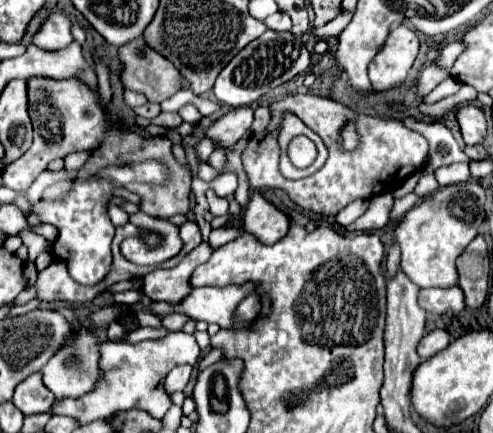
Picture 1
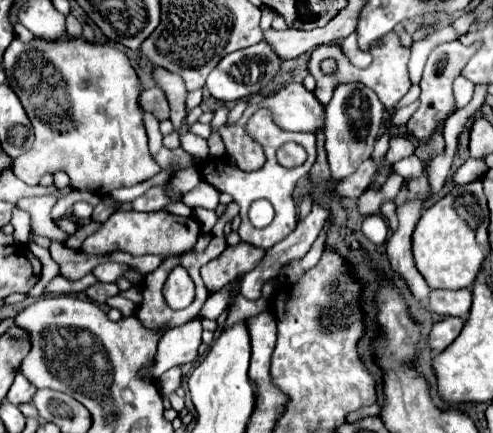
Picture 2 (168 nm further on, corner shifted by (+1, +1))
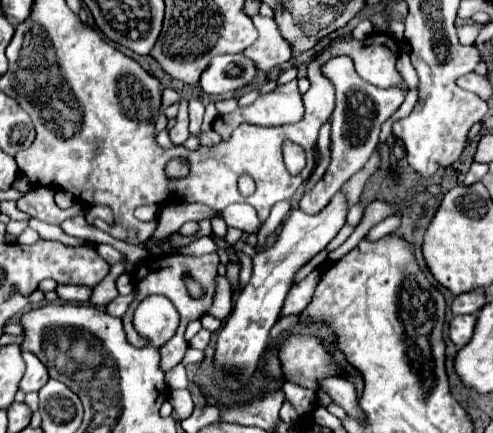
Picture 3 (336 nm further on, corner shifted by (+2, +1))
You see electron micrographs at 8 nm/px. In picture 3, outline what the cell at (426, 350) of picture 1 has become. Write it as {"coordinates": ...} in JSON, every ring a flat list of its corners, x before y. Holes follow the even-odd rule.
{"coordinates":[[455,316,451,322,449,322,449,338,451,342,461,348,465,346,465,342,469,342,471,334,473,334,473,326,475,326,475,316]]}

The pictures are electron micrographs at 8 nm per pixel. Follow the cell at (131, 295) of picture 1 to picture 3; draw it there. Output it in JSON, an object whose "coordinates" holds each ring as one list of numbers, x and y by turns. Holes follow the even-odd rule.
{"coordinates":[[59,284,55,292,65,302,81,302,81,304,85,304,85,302,89,302,93,288,89,288,89,286,65,286,65,284]]}

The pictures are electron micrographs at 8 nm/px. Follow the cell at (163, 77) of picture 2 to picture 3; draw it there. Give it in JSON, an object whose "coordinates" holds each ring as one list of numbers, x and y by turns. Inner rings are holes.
{"coordinates":[[187,100,179,102,179,114,177,114,177,124,173,130,169,130,169,138,173,144,183,144,189,136,189,118,187,118]]}

